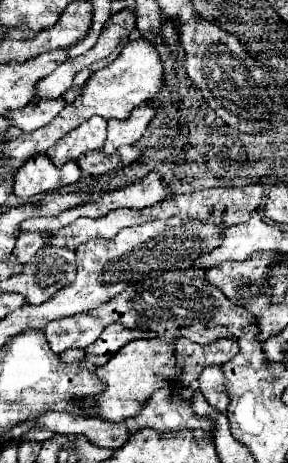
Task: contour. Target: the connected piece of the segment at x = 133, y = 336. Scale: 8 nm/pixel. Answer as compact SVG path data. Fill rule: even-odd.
M111 324L101 332L101 338L97 338L93 344L85 348L85 360L91 366L103 366L123 344L137 340L137 338L153 338L153 332L143 330L127 330L121 324Z

